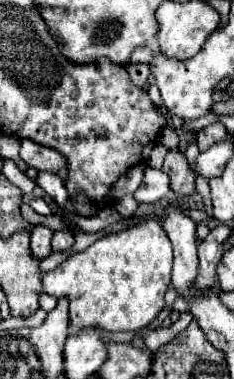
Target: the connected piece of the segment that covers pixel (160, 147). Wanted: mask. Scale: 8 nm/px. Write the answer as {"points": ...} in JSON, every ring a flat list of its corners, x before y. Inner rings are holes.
{"points":[[155,144,153,150,151,151,150,157,147,159,147,165,150,165,152,168,155,169,161,169,167,151,168,149,163,144]]}

